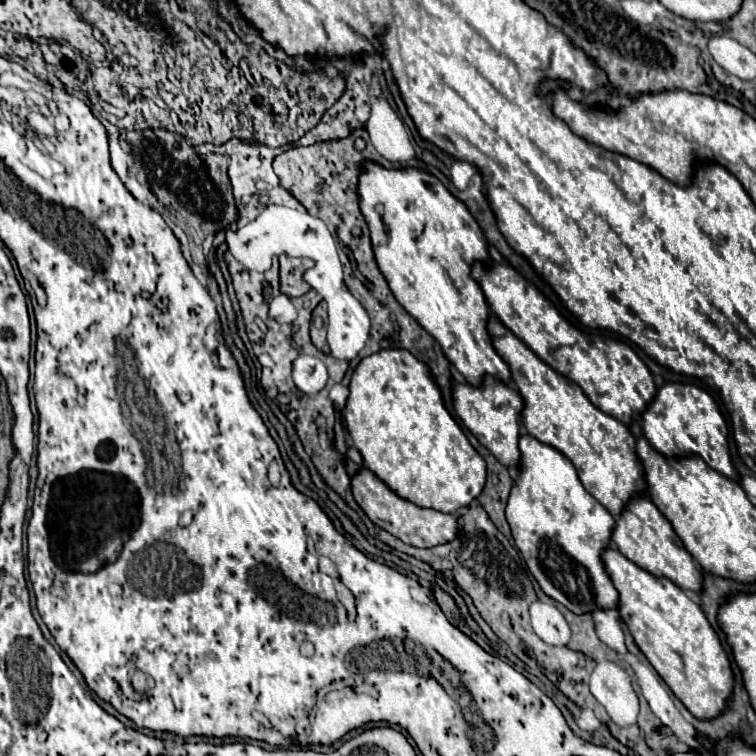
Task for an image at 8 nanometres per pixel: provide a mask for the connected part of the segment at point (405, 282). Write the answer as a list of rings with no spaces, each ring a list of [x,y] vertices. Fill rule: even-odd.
[[[362,162],[360,176],[358,176],[358,204],[360,212],[368,224],[374,256],[378,262],[380,272],[384,274],[392,294],[404,306],[404,310],[428,332],[436,338],[442,346],[444,356],[456,366],[456,370],[474,386],[480,384],[484,374],[492,374],[502,382],[510,382],[510,368],[508,364],[494,352],[490,342],[486,322],[488,322],[488,306],[478,282],[470,276],[470,268],[474,260],[486,262],[488,260],[488,246],[486,238],[476,224],[474,216],[468,208],[450,194],[444,184],[418,168],[384,168],[376,162]],[[376,206],[382,206],[378,212]]]

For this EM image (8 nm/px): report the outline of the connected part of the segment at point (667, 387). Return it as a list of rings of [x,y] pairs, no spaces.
[[[666,382],[662,388],[658,388],[656,396],[648,402],[646,410],[640,414],[640,422],[646,440],[660,454],[664,456],[698,454],[710,468],[736,480],[738,474],[728,456],[730,454],[726,442],[728,428],[718,410],[718,404],[714,402],[706,388],[688,382]]]

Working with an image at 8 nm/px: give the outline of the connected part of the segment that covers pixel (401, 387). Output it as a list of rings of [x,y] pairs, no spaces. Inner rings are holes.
[[[402,348],[380,350],[354,368],[346,400],[346,428],[364,464],[400,498],[452,514],[468,506],[486,482],[486,462],[444,408],[426,364]]]

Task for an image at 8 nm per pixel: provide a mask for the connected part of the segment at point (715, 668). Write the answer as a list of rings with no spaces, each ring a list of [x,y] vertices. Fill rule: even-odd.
[[[606,548],[602,562],[618,590],[618,612],[648,662],[696,718],[708,720],[718,716],[726,708],[726,698],[732,694],[734,676],[720,638],[700,606],[672,580],[656,578],[616,548]]]

